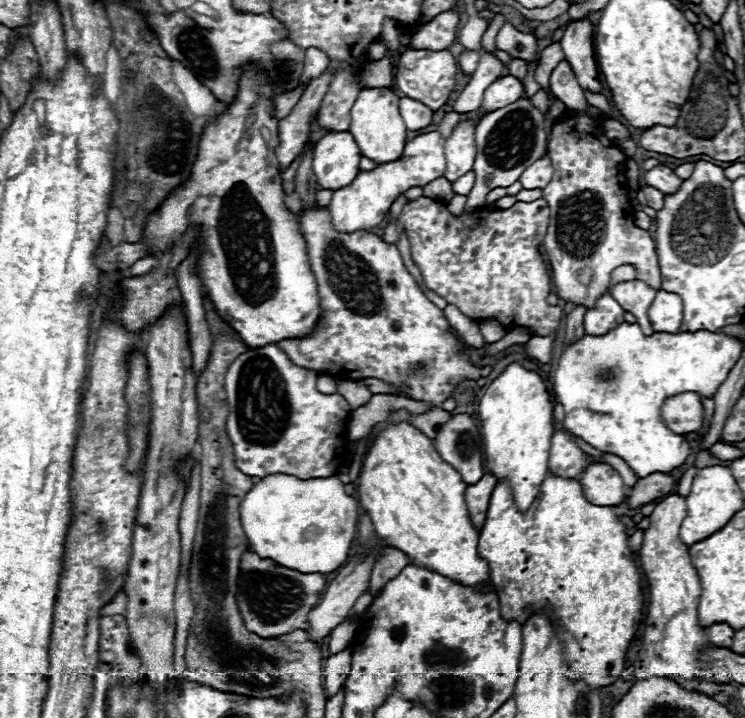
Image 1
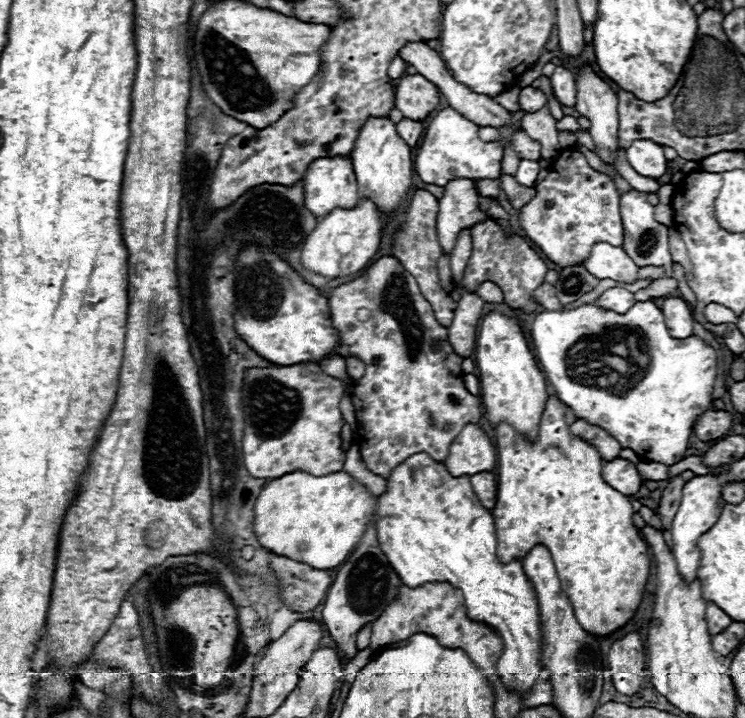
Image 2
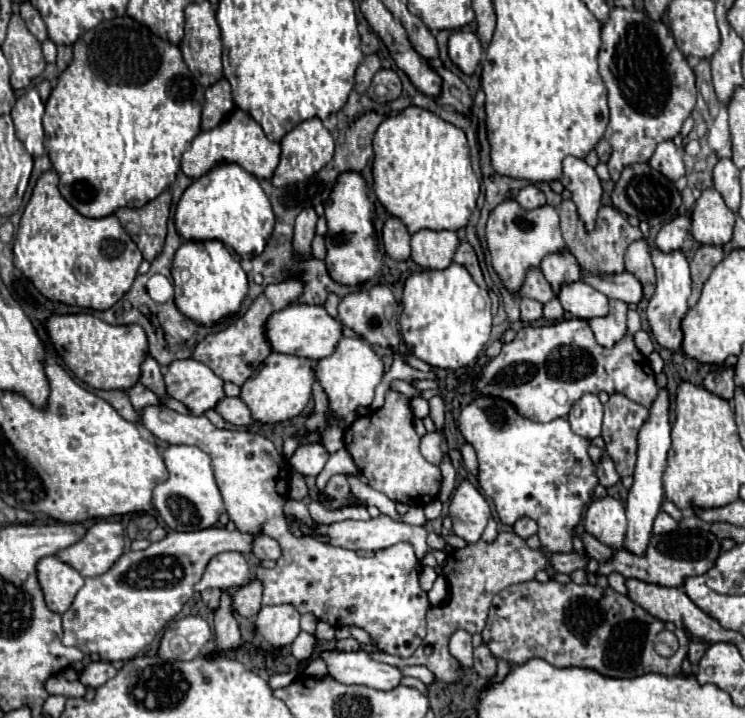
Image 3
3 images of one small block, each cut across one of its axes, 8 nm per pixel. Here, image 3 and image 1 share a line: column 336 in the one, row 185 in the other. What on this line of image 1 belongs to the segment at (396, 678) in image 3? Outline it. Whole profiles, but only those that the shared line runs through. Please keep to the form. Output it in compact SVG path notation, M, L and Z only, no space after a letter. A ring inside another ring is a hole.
M656 166L656 168L652 168L650 172L644 172L642 178L644 178L644 182L646 182L648 186L660 190L660 192L666 194L666 196L668 196L668 194L674 194L674 192L680 188L680 184L682 184L682 178L678 178L678 176L674 174L674 170L666 168L666 166Z

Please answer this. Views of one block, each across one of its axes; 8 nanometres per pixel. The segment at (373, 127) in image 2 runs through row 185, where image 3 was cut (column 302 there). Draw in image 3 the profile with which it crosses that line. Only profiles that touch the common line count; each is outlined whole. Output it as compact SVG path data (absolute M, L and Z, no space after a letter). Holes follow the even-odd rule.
M272 352L266 358L266 362L262 364L262 368L252 378L246 380L246 384L242 386L240 398L250 408L254 420L260 420L260 422L284 422L284 420L290 420L290 418L298 416L306 408L308 400L312 398L314 380L316 380L316 372L314 372L312 360Z

